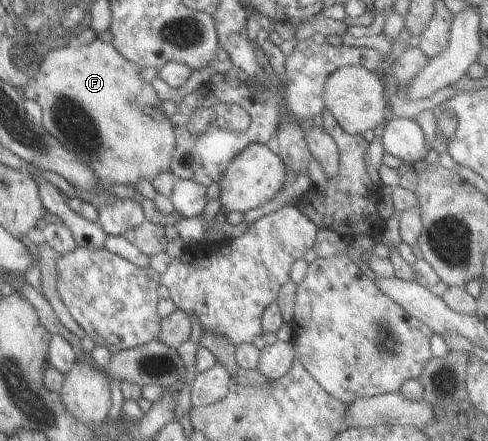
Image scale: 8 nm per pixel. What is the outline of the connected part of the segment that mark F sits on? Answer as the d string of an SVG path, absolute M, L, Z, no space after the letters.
M92 39L80 46L52 45L39 61L34 77L22 85L23 98L32 100L40 107L40 126L54 137L62 149L72 151L94 173L100 186L132 185L144 178L149 183L160 173L169 171L175 131L160 109L160 99L150 83L139 75L141 68L124 59L111 43Z

